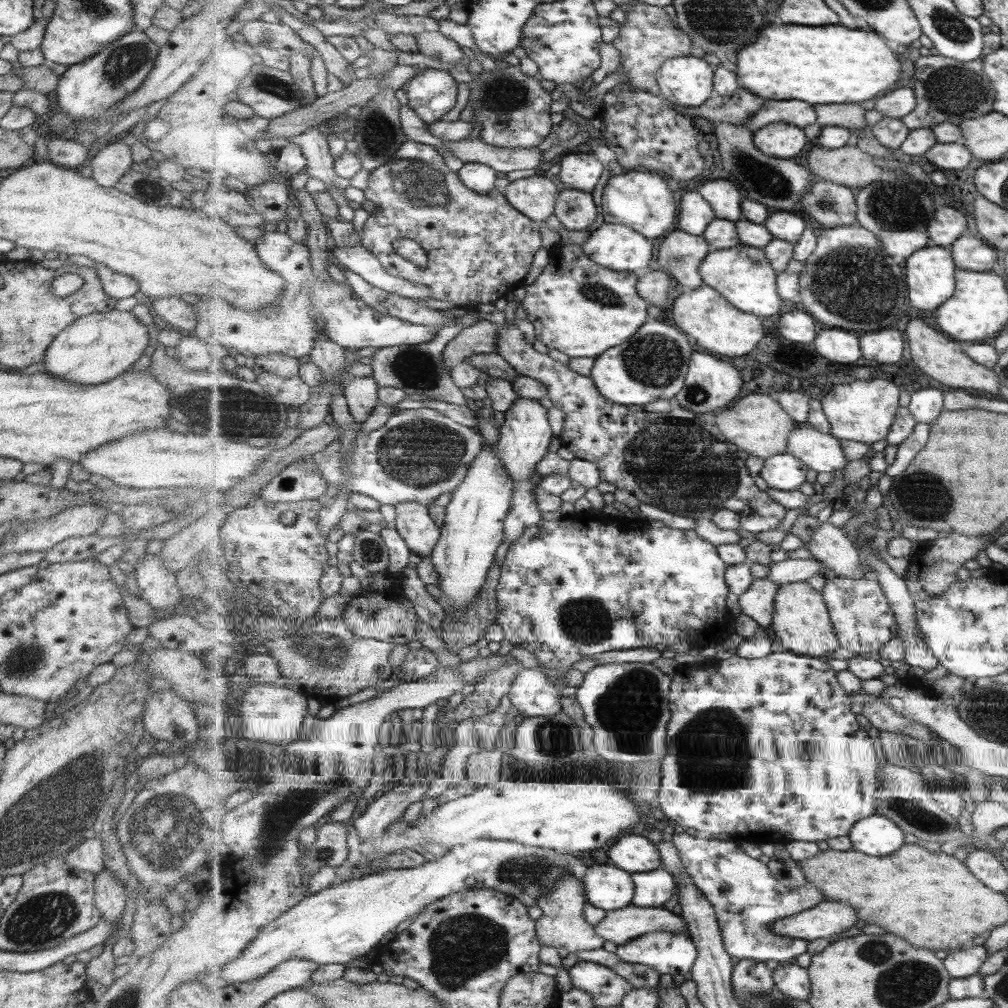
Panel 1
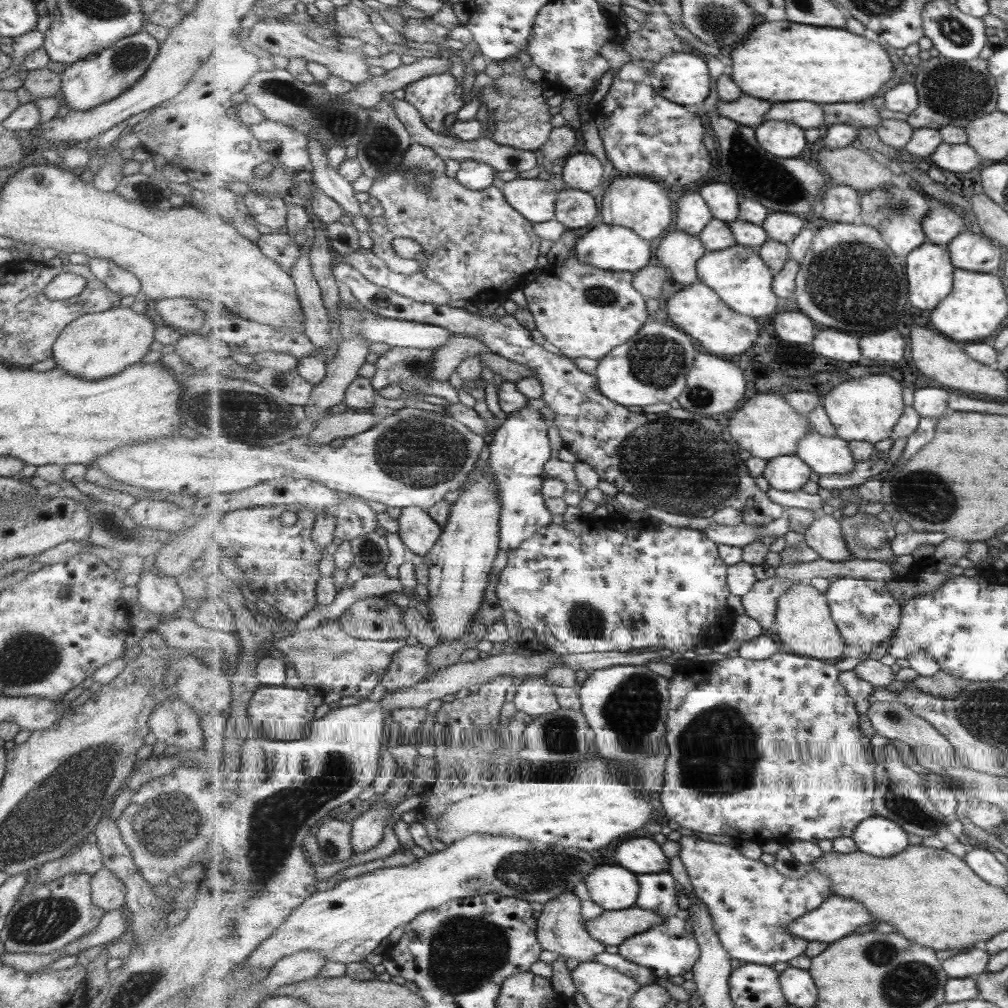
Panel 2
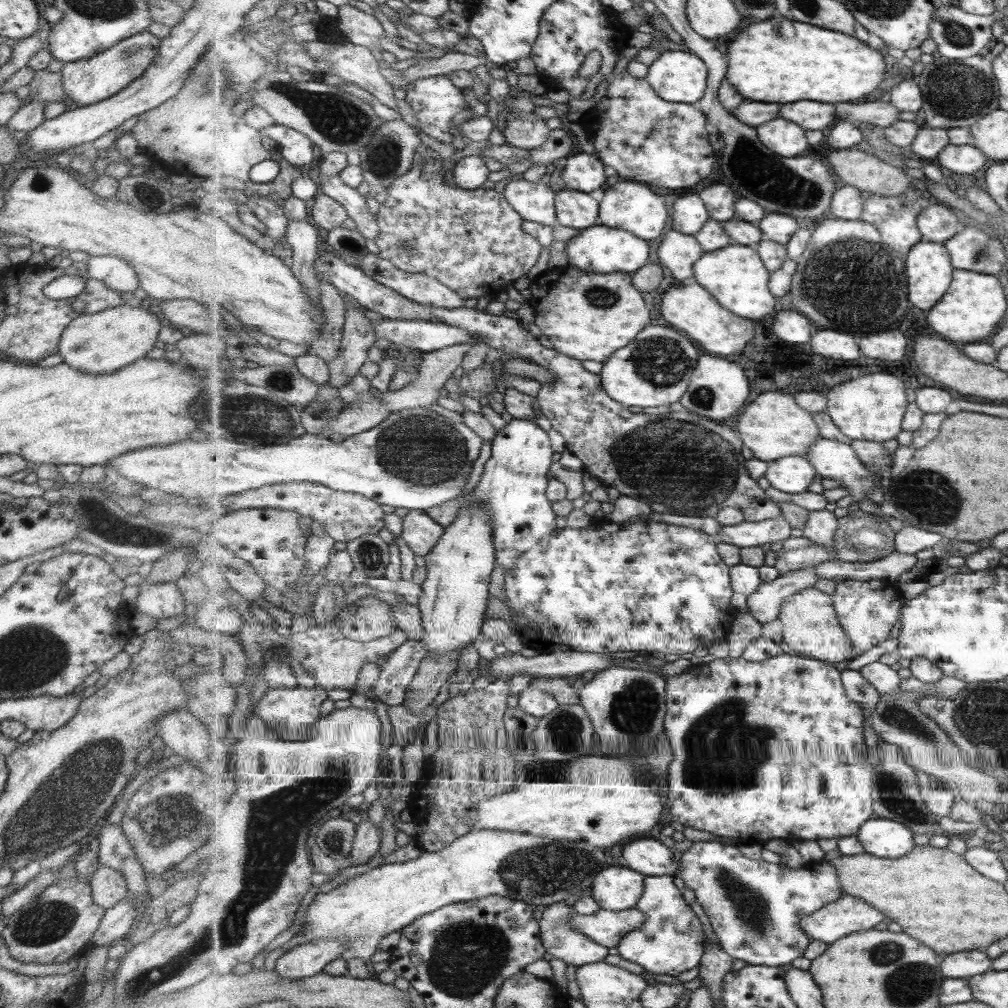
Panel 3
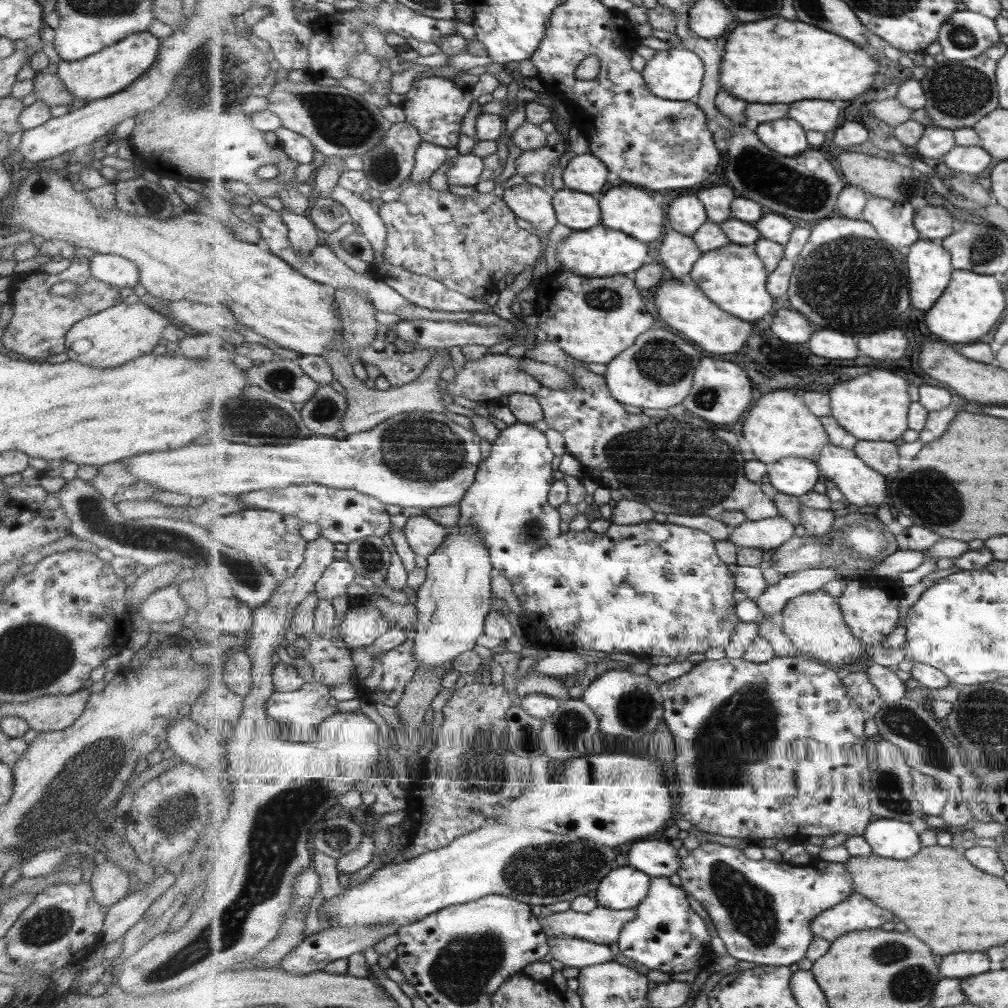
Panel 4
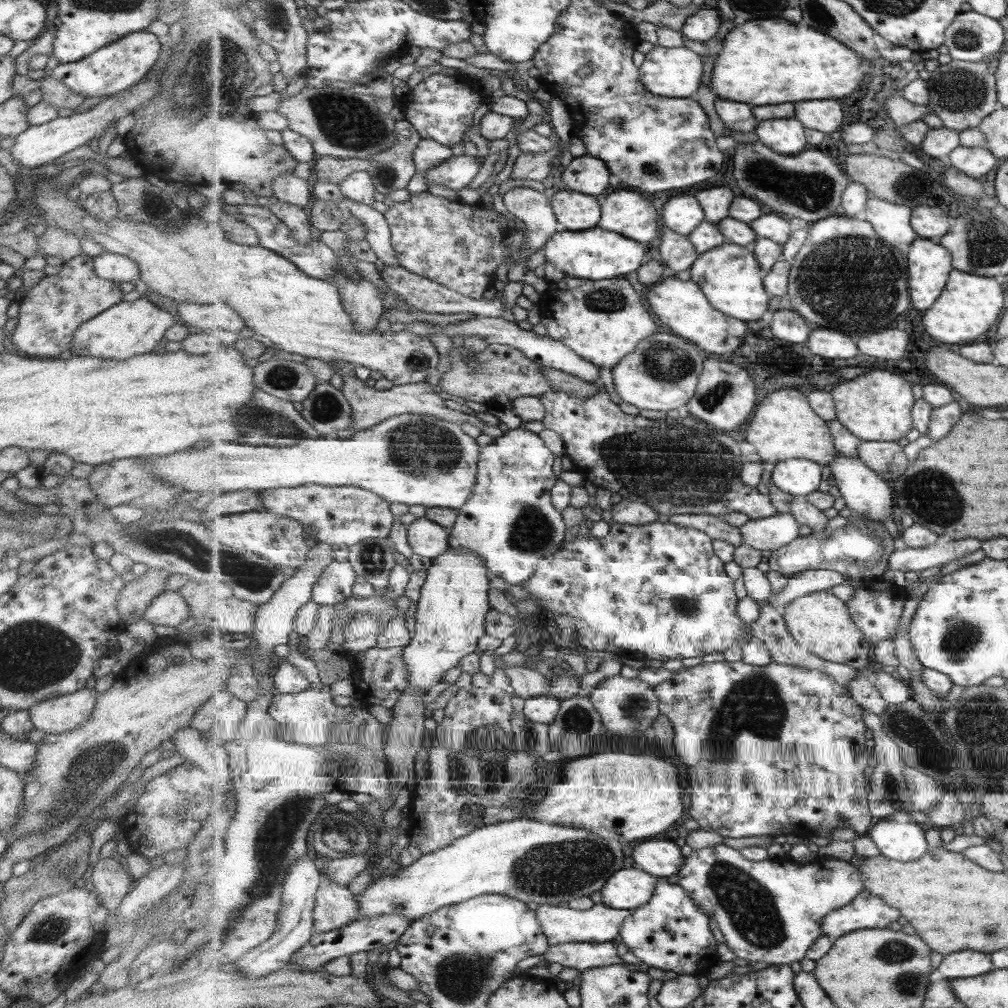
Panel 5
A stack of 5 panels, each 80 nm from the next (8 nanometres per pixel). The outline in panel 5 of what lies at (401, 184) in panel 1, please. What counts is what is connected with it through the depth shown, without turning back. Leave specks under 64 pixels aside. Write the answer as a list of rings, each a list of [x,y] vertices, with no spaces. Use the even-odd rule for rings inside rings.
[[[419,192],[419,194],[411,194],[410,199],[406,202],[393,203],[384,214],[391,228],[392,246],[396,252],[399,266],[419,276],[440,282],[473,300],[483,299],[483,294],[495,284],[497,270],[505,262],[510,265],[520,264],[530,254],[530,250],[526,246],[525,232],[522,248],[518,252],[509,252],[505,248],[505,242],[518,231],[514,227],[511,216],[503,216],[497,210],[489,210],[480,201],[477,204],[469,205],[461,200],[440,198],[431,192]]]

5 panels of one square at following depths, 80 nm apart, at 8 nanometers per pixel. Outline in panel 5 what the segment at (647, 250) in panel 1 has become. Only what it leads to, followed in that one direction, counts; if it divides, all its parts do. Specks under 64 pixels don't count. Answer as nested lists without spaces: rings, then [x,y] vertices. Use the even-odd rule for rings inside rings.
[[[600,227],[580,232],[561,230],[553,235],[543,249],[545,260],[551,262],[557,270],[565,275],[580,279],[603,280],[605,278],[625,277],[637,272],[647,261],[648,252],[645,245],[629,240],[623,234],[603,230]]]

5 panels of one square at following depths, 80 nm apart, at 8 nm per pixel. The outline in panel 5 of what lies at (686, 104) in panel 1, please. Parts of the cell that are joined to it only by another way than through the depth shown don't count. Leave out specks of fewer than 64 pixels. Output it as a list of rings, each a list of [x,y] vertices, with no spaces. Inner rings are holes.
[[[684,44],[668,48],[657,45],[646,54],[645,61],[639,69],[643,84],[646,84],[647,88],[657,96],[694,98],[704,78],[704,58]]]

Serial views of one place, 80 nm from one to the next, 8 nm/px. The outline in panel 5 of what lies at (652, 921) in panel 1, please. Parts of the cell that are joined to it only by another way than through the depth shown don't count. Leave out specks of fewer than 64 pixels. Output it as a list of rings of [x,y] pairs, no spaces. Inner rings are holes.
[[[597,901],[591,910],[580,911],[567,907],[557,907],[557,905],[543,904],[537,908],[539,922],[543,926],[547,939],[551,945],[563,944],[566,942],[582,943],[603,943],[611,942],[622,932],[625,919],[635,914],[635,910],[619,910],[611,908],[601,901]]]

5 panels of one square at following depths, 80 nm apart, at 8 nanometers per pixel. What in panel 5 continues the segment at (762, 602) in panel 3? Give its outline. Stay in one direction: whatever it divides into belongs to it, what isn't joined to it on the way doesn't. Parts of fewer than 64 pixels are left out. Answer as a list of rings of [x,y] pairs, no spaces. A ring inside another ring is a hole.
[[[817,569],[798,571],[789,577],[788,583],[767,600],[767,604],[783,611],[796,598],[819,592],[829,591],[833,586],[843,584],[848,579],[834,570]]]

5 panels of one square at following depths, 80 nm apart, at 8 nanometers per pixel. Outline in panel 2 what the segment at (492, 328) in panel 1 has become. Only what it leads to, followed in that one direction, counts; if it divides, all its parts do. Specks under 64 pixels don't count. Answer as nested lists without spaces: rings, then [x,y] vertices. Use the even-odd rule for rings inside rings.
[[[453,335],[448,343],[436,349],[434,377],[447,380],[468,357],[484,352],[488,346],[475,335]]]

